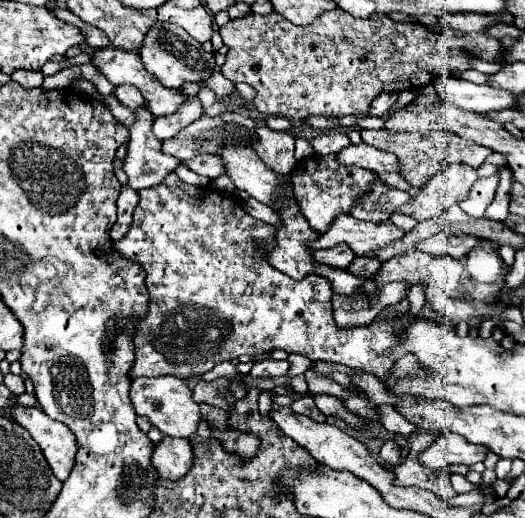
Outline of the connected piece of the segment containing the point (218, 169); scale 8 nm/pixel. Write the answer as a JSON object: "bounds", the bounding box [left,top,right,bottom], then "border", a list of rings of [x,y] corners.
{"bounds":[188,155,226,179],"border":[[[198,155],[198,159],[190,159],[188,167],[208,179],[216,179],[220,175],[226,175],[226,163],[222,161],[220,155]]]}

